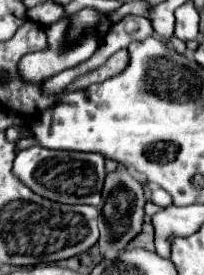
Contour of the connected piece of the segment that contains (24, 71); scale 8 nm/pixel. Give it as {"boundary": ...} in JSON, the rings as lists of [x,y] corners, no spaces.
{"boundary":[[[67,20],[63,24],[51,24],[45,26],[47,32],[47,48],[39,52],[31,52],[31,58],[21,58],[17,64],[17,74],[23,82],[37,82],[45,80],[53,74],[57,74],[61,68],[77,66],[79,62],[87,60],[94,49],[98,48],[98,39],[95,33],[89,34],[87,40],[83,40],[81,46],[73,46],[65,50],[65,36]]]}

